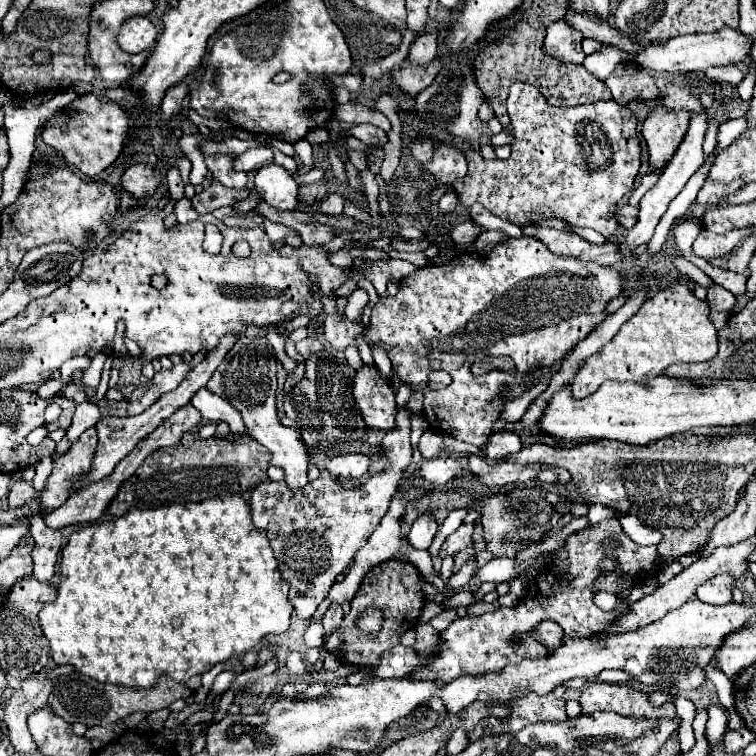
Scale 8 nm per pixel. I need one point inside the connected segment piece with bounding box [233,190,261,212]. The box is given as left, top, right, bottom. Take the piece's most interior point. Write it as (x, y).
(249, 203)

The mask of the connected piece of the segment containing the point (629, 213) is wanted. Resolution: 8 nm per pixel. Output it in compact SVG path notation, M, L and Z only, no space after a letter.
M621 206L621 208L615 212L615 218L617 218L617 222L619 222L625 230L629 230L629 228L635 226L635 222L637 222L637 214L639 214L637 208Z

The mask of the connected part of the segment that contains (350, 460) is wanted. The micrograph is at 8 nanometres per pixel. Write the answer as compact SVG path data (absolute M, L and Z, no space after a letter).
M345 454L329 460L327 470L333 476L341 476L343 480L357 480L369 470L369 456L365 454Z

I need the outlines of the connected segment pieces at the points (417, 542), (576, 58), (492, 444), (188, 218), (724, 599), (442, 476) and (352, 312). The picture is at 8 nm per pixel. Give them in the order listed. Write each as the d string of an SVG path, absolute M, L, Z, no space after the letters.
M425 512L425 514L421 514L421 516L413 522L411 532L409 532L407 538L409 538L409 542L411 542L415 548L427 550L427 548L431 546L431 540L433 540L435 532L437 532L437 520L435 520L435 516L433 516L431 512Z
M557 20L547 27L544 47L553 58L561 62L581 64L585 58L581 40L583 34L579 30L573 30L573 26L569 26L565 20Z
M497 432L489 438L489 444L485 446L485 458L489 460L501 460L509 454L515 454L521 450L521 440L513 432Z
M181 198L175 202L175 216L177 216L177 222L181 224L187 224L187 222L193 222L193 220L199 220L199 214L193 210L191 202L187 198Z
M719 574L697 588L697 598L713 606L723 606L731 602L735 586L737 586L737 578L733 578L731 574Z
M433 458L425 460L421 466L421 478L433 484L445 484L463 472L465 472L465 462L455 458Z
M357 288L357 290L355 290L351 296L349 296L349 304L347 304L347 316L349 316L351 320L357 320L357 318L361 316L361 312L363 312L365 304L367 304L367 290Z

